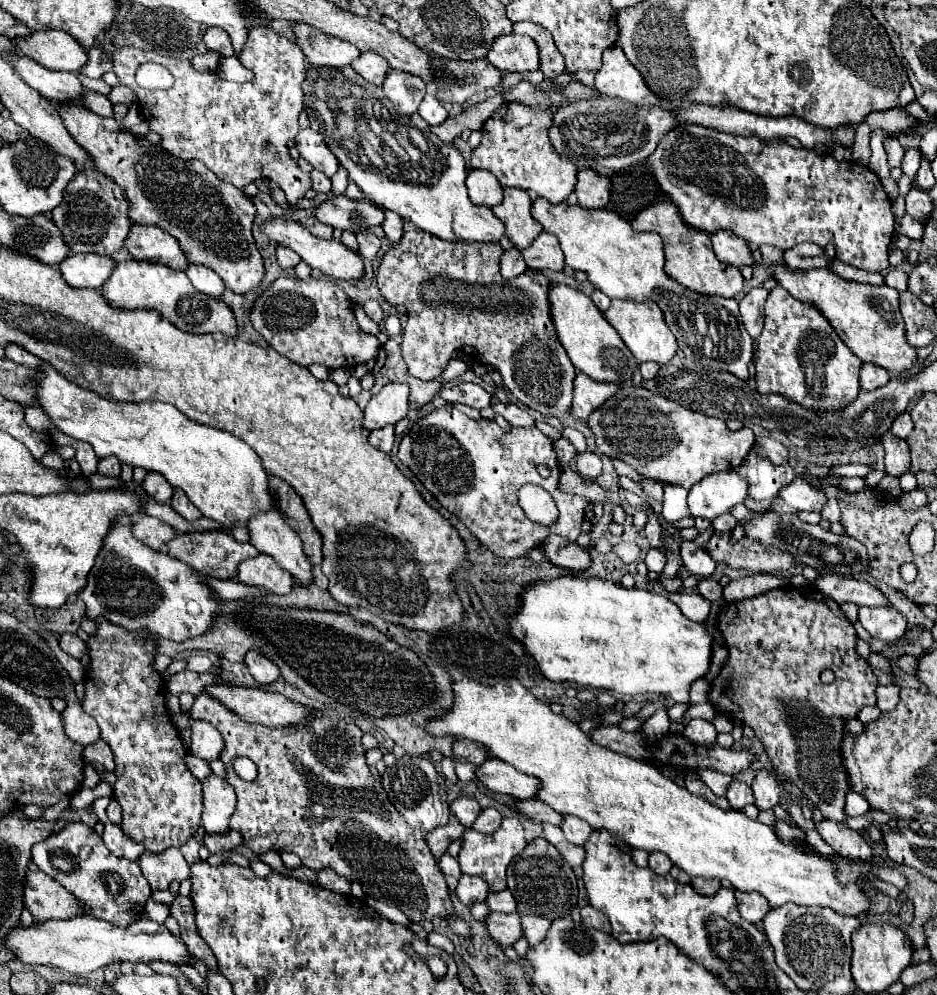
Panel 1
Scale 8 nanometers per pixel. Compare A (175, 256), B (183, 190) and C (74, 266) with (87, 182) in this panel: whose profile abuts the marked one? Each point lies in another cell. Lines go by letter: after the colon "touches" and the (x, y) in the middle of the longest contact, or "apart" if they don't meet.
A: touches (127, 235)
B: touches (121, 190)
C: touches (91, 252)

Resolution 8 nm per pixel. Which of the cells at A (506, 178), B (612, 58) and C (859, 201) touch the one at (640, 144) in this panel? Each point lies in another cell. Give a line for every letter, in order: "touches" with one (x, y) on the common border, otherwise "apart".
A: touches (554, 147)
B: touches (630, 102)
C: touches (667, 133)

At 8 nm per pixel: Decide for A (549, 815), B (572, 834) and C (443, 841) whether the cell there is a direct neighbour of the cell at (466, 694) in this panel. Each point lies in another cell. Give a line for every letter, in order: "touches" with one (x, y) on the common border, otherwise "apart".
A: touches (549, 805)
B: touches (582, 819)
C: apart

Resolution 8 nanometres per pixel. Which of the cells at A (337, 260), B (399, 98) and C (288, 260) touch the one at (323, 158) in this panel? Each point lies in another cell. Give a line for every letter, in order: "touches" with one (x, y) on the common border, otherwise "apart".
A: apart
B: apart
C: apart

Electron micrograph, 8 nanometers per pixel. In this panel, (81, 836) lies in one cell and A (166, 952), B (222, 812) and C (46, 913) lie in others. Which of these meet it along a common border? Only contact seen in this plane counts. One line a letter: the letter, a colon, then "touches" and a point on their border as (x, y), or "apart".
A: touches (111, 921)
B: apart
C: touches (63, 886)

